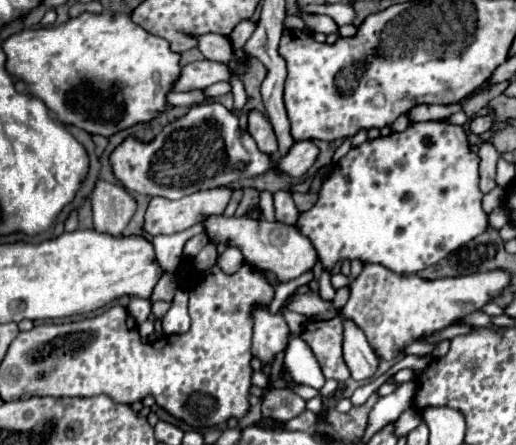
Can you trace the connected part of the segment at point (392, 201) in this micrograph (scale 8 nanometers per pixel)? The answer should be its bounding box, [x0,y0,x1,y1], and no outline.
[296,121,488,273]

